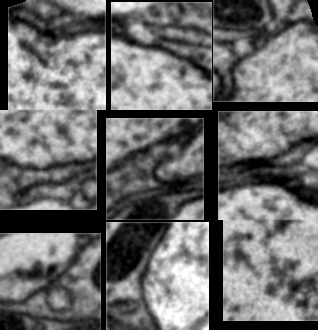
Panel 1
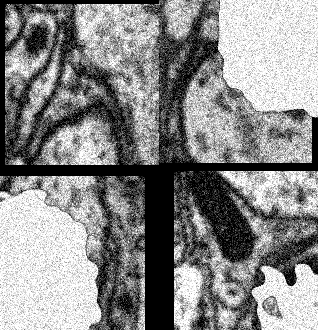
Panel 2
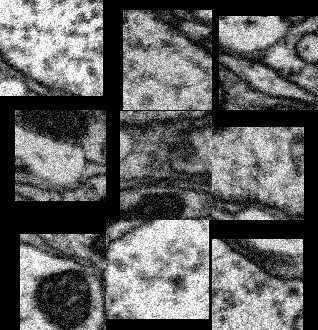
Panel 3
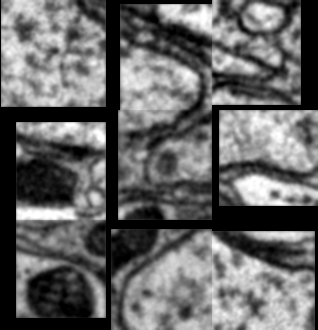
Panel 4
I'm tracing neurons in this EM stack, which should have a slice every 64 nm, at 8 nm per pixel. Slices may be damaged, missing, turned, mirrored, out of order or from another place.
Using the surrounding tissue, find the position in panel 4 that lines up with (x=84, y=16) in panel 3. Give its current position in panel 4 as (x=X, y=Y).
(x=59, y=50)

